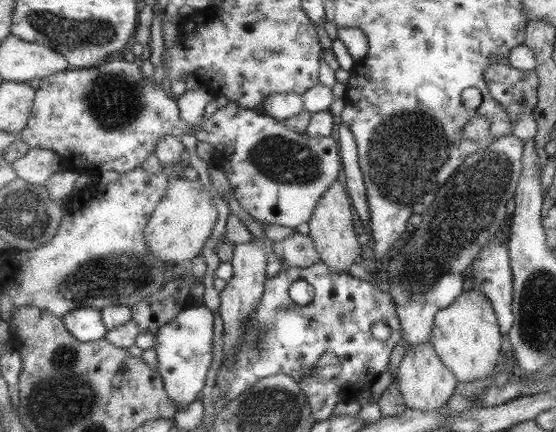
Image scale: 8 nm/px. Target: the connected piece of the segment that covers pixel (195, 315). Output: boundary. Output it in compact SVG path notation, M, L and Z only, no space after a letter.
M198 304L183 309L182 313L159 330L155 337L154 348L159 358L157 369L164 379L167 394L181 411L188 407L189 403L193 403L199 391L207 385L207 373L213 363L213 331L215 331L213 311Z

